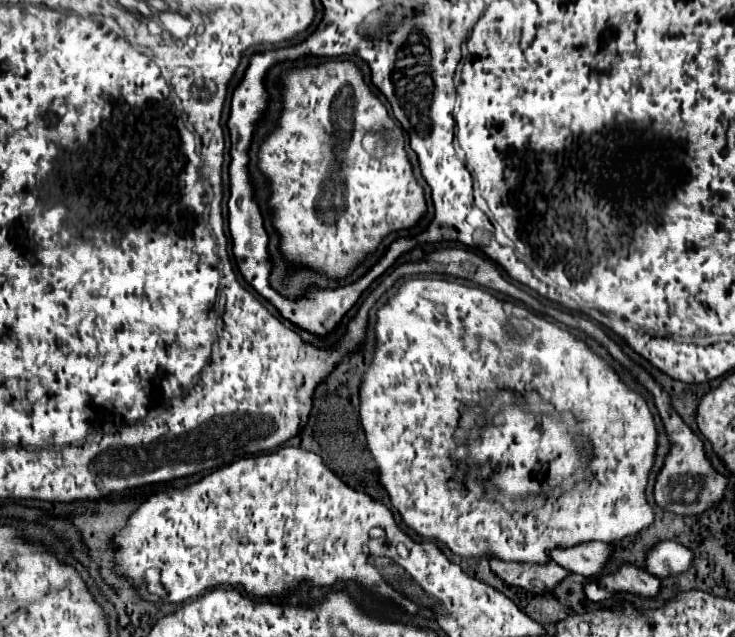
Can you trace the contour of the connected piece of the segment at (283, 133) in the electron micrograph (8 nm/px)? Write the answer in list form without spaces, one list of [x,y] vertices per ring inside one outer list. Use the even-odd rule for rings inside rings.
[[[328,61],[318,67],[304,67],[304,69],[294,69],[288,71],[282,77],[284,83],[284,111],[278,129],[270,133],[270,137],[262,143],[260,147],[260,163],[258,167],[266,177],[272,181],[272,197],[270,197],[270,207],[274,209],[274,227],[280,233],[280,249],[288,257],[288,261],[308,265],[312,269],[324,271],[328,277],[344,277],[348,275],[368,253],[372,253],[382,237],[386,237],[392,231],[398,229],[408,229],[416,225],[416,221],[426,213],[426,199],[424,199],[424,189],[416,183],[412,175],[412,167],[408,163],[406,151],[404,151],[404,133],[402,127],[388,115],[386,107],[382,101],[368,89],[368,85],[362,79],[362,73],[358,67],[350,61]]]

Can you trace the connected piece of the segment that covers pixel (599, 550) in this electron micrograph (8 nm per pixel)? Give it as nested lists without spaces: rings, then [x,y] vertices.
[[[592,541],[590,545],[578,545],[574,549],[554,549],[550,557],[554,557],[558,565],[566,567],[572,573],[584,577],[596,577],[602,573],[612,553],[614,553],[614,545],[602,545],[598,541]]]

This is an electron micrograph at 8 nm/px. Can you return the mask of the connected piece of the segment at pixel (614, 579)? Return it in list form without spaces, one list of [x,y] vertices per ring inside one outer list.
[[[624,565],[616,575],[602,577],[602,587],[596,581],[592,581],[584,585],[584,591],[590,601],[606,601],[618,593],[630,593],[638,597],[658,597],[660,579],[634,565]]]

